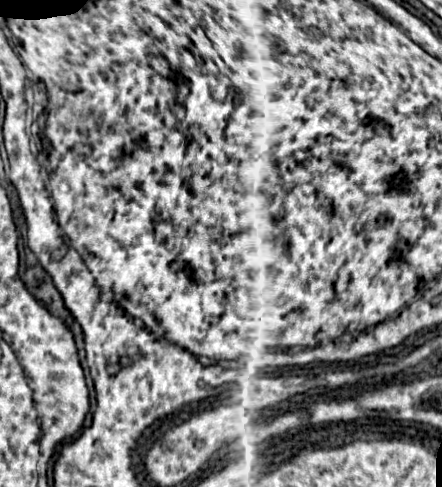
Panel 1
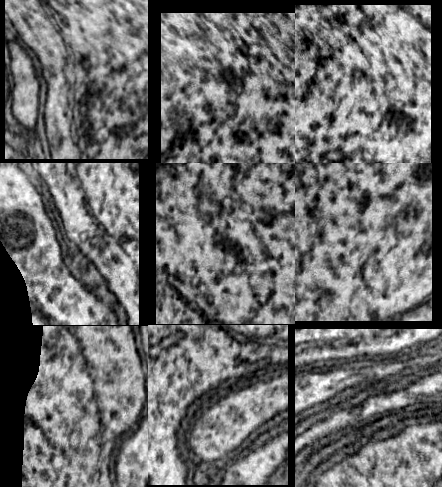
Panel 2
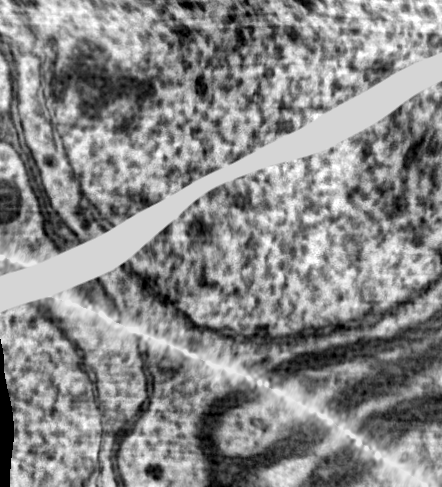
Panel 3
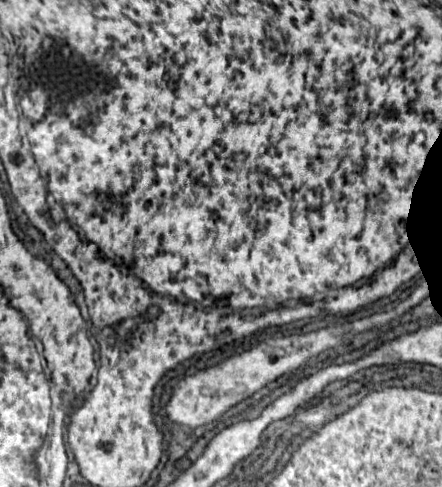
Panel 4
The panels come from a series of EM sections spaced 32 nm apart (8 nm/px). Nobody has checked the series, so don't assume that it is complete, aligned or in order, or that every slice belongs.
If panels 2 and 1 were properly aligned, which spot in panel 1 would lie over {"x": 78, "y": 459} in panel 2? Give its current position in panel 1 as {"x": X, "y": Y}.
{"x": 17, "y": 463}

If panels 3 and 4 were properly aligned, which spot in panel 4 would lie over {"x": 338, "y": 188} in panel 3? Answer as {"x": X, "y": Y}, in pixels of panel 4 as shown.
{"x": 299, "y": 157}

